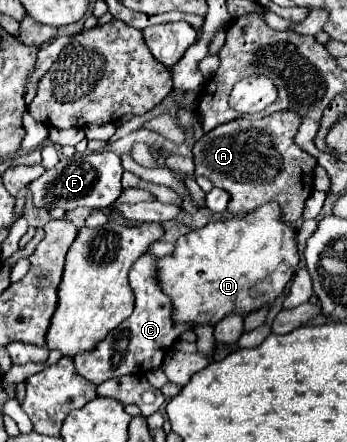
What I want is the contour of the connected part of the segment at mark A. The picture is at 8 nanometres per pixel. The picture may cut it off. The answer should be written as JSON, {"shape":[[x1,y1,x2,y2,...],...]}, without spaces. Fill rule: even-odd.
{"shape":[[279,110,265,118,251,120,251,118,237,118,233,122,221,124,207,132,203,138,195,140,193,144,193,158,195,158,195,176,203,176,213,182,213,186,223,188,231,194,231,202,227,212,235,216,249,214,267,202,277,202,281,208,281,220,295,222,303,214,305,200,313,192,313,170,317,160,309,156,295,144,295,134,301,126,301,116,293,110]]}

